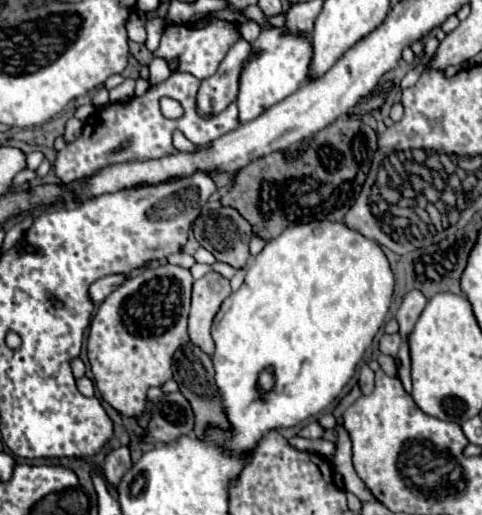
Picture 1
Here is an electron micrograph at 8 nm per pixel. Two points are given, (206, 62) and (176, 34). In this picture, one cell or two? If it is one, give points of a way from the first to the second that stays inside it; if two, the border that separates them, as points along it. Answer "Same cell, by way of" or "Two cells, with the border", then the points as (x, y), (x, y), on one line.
Same cell, by way of (191, 44), (182, 42), (174, 44)

